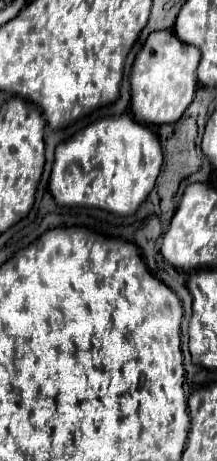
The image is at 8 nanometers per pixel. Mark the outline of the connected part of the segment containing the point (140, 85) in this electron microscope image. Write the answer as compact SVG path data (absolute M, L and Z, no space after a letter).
M153 31L147 37L143 49L137 53L133 71L131 71L131 113L133 117L143 125L163 125L163 123L179 121L197 91L195 69L199 65L199 59L201 59L199 49L195 45L179 41L173 31Z

